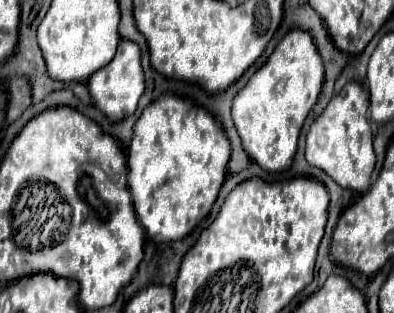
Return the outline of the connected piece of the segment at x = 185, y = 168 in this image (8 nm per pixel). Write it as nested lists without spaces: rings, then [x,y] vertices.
[[[162,93],[142,111],[128,147],[128,187],[136,215],[154,243],[186,237],[210,213],[226,179],[228,159],[230,141],[206,107]]]

